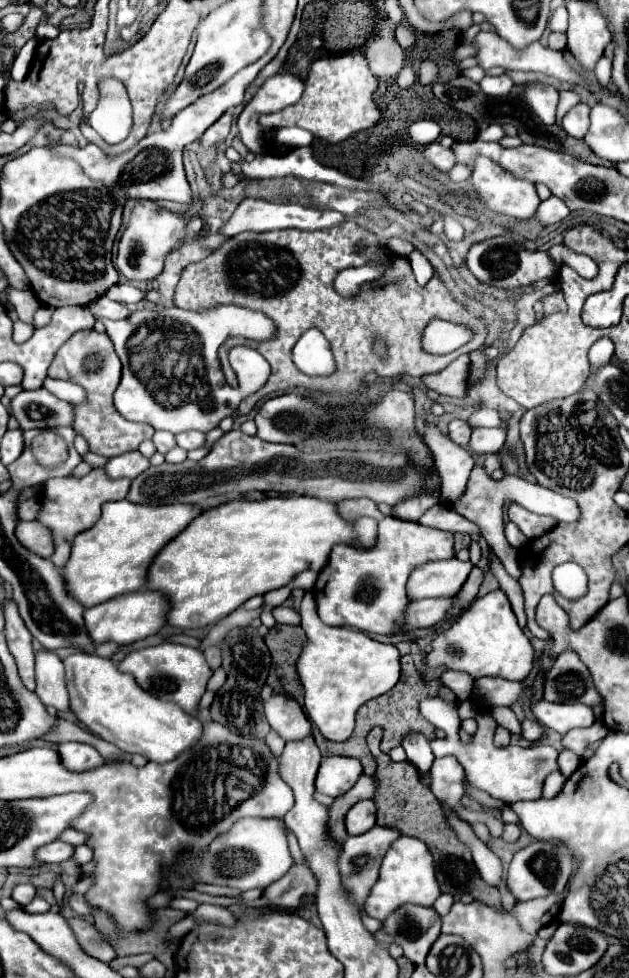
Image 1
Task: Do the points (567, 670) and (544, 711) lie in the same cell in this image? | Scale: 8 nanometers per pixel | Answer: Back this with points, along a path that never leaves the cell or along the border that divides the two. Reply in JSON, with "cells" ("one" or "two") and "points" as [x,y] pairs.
{"cells":"two","points":[[541,697],[542,699],[554,703],[586,704],[588,707],[591,707],[593,709],[596,721]]}

